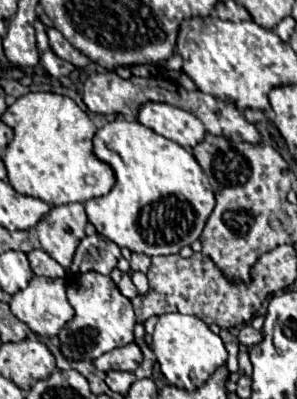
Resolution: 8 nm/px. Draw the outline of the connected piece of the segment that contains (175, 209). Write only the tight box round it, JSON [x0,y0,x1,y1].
[84,120,216,256]

